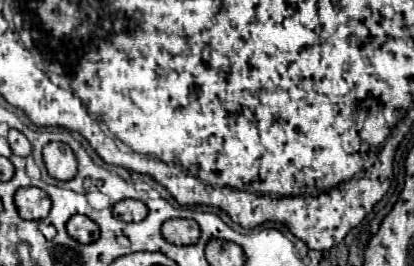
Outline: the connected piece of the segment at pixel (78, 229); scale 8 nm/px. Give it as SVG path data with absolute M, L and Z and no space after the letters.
M73 215L67 221L67 233L77 243L93 243L99 239L99 227L85 215Z

